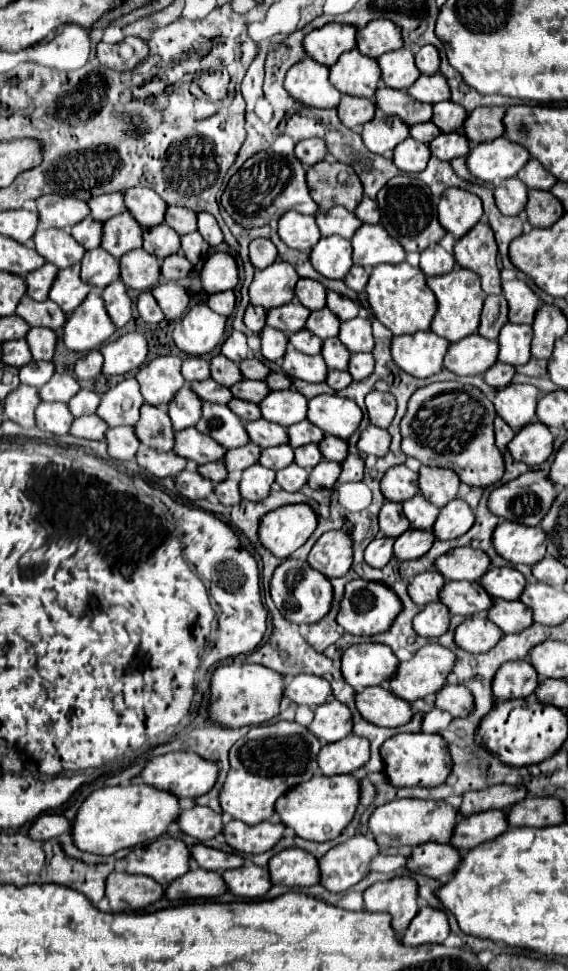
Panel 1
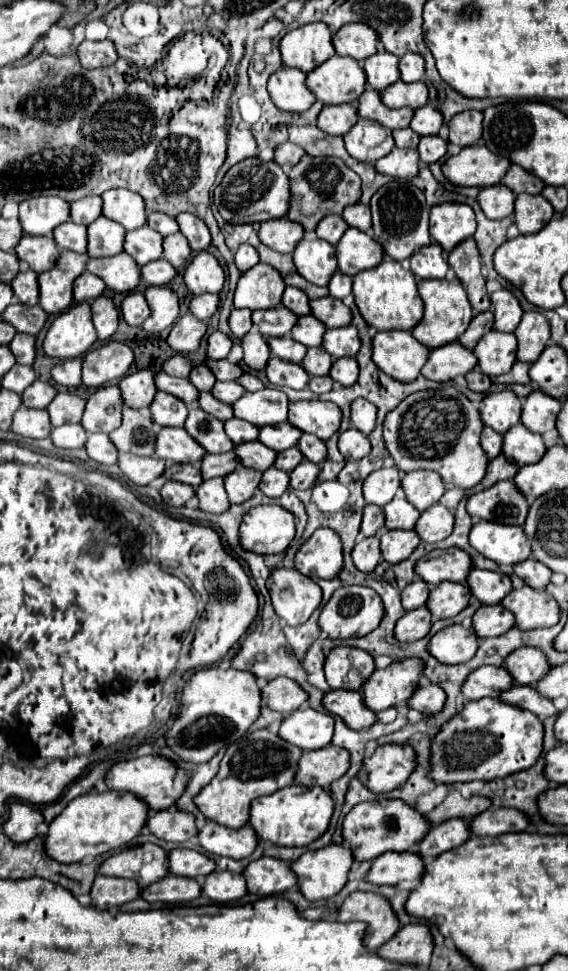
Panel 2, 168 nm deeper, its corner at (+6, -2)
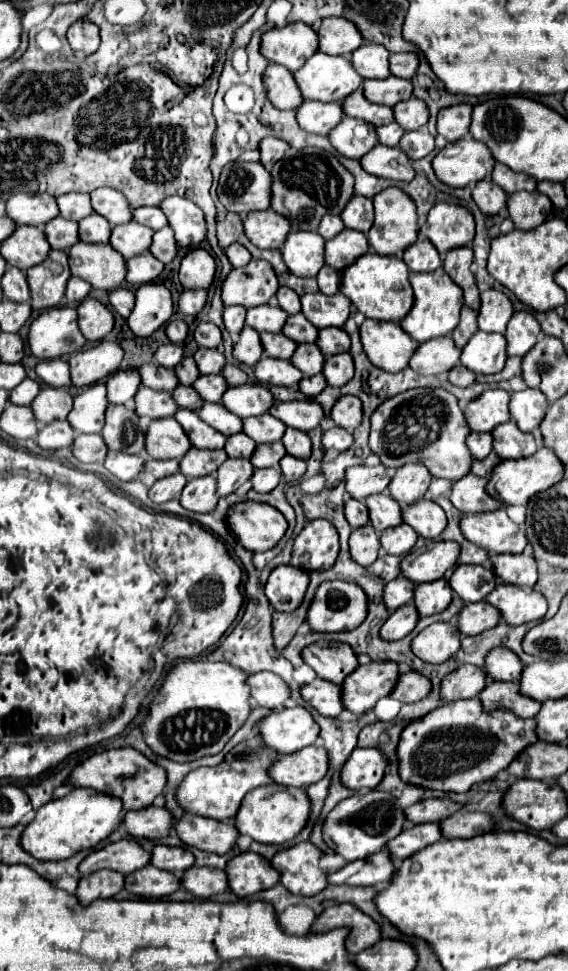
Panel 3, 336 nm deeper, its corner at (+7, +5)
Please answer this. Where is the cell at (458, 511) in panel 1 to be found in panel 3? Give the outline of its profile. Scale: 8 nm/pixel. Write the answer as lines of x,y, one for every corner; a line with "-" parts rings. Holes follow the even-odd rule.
420,499
412,505
402,505
402,521
408,523
420,537
436,539
446,525
446,515
440,505

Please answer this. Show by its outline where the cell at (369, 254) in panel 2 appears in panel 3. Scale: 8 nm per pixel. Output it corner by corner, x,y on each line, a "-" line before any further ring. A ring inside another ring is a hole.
344,229
340,237
334,237
332,241
326,241
326,253
324,263
336,271
344,271
356,257
362,257
370,249
368,239
364,233
354,229

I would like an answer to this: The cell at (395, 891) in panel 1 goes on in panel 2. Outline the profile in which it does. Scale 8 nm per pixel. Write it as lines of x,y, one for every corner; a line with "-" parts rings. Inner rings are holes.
353,892
345,898
337,920
339,922
367,922
369,930
365,934
365,946
375,952
399,930
399,920
391,902
385,896
373,892

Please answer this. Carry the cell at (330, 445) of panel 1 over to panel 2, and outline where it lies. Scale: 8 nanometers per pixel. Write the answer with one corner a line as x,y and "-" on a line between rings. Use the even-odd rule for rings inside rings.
303,434
301,440
297,442
297,448
301,450
301,454
307,460
311,460
315,464
319,464
319,462
323,462
327,458
327,446
325,446
325,442
319,440
313,434

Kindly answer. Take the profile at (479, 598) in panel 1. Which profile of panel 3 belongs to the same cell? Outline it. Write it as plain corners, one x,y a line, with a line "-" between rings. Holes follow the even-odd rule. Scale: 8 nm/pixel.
444,579
420,583
414,591
414,607
420,617
444,611
450,605
450,601
452,601
452,589

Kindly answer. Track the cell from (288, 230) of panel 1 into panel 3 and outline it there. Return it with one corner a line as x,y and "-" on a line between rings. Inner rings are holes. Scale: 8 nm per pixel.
272,209
250,211
244,215
244,233
258,249
280,249
290,233
290,225
284,215

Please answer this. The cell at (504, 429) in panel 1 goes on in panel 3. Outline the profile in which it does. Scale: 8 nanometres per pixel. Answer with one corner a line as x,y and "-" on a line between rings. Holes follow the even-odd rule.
470,433
466,445
474,459
484,459
492,451
492,435
490,433

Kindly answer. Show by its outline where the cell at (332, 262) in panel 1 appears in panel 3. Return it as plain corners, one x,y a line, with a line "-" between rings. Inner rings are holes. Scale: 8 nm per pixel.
288,233
282,257
296,277
314,277
324,265
324,239
318,233

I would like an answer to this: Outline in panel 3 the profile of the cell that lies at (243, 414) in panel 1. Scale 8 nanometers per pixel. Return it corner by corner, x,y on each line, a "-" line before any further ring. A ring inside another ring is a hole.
178,385
178,387
172,391
172,399
176,401
178,407
182,407
182,409
192,409
192,411
200,409
200,405
204,403
204,401
200,401
198,393
196,393
192,387
186,387
186,385

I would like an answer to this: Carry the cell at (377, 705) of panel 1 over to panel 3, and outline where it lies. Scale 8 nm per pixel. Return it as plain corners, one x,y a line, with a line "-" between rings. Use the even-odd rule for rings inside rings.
314,679
308,685
300,687
300,695
324,717
336,717
344,711
344,705
340,705
340,685
336,683

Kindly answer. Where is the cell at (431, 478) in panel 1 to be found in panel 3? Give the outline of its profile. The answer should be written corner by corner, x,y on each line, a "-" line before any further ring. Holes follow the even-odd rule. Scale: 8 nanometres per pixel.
404,465
396,469
388,489
398,503
410,505
416,503
426,493
430,481
432,475
424,469
424,465

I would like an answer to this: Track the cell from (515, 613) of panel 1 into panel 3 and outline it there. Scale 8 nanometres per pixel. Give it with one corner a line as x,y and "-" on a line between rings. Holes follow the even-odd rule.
486,601
466,603
458,613
458,629
462,635
480,635
482,631
496,627
498,621
500,613
496,613

